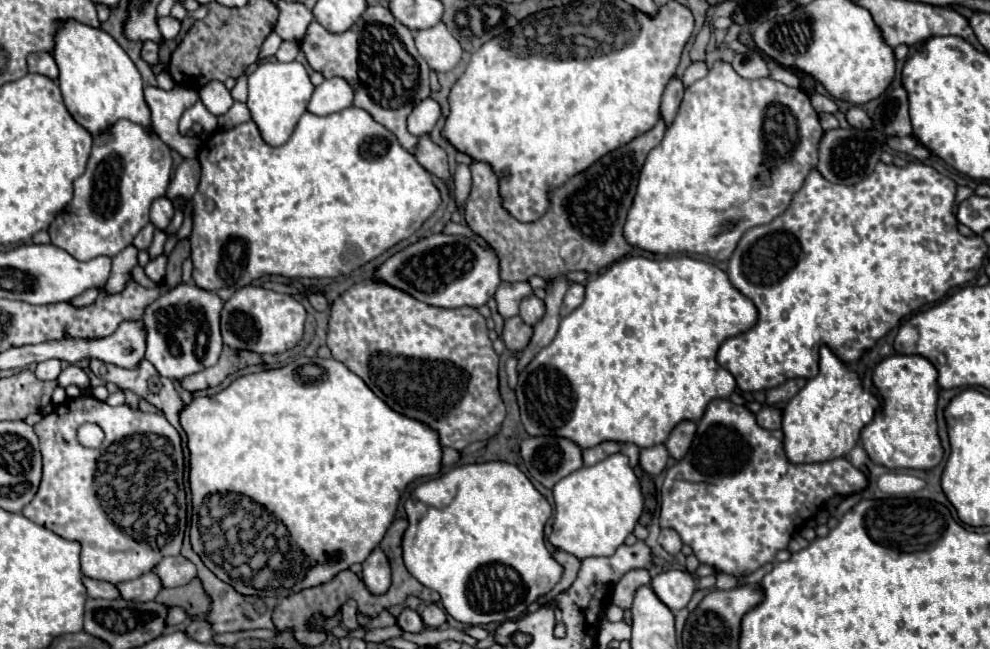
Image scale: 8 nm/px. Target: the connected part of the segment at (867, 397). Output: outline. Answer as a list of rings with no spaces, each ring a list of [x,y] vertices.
[[[826,345],[820,347],[820,373],[810,379],[784,409],[782,431],[788,459],[792,463],[816,463],[848,455],[866,425],[862,415],[874,415],[876,407],[878,399],[864,391],[858,373],[840,361]]]

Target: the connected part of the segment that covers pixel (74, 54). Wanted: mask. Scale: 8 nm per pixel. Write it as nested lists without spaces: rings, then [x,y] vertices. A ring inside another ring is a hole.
[[[66,21],[56,33],[56,47],[52,55],[60,69],[58,85],[64,105],[74,121],[80,123],[92,137],[106,133],[120,119],[128,119],[152,131],[150,109],[142,91],[142,77],[126,51],[106,31]]]

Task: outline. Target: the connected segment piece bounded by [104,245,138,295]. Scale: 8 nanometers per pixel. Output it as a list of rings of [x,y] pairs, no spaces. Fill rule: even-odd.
[[[128,245],[112,259],[112,271],[104,289],[106,295],[116,295],[126,287],[126,283],[132,279],[132,269],[136,261],[138,261],[138,249],[134,245]]]

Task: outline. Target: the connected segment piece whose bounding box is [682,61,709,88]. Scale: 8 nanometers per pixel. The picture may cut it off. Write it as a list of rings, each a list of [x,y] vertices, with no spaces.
[[[704,61],[691,62],[682,78],[684,87],[687,88],[698,79],[705,77],[708,74],[708,71],[708,66]]]

